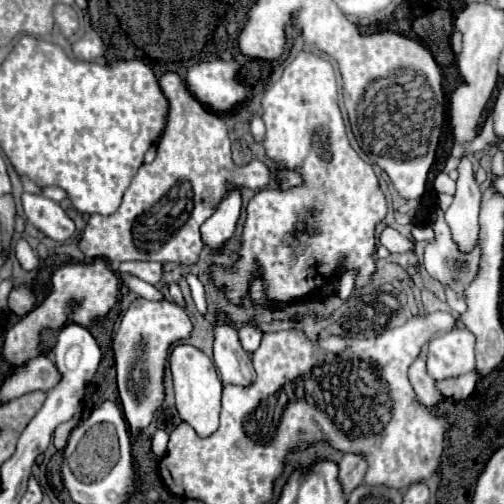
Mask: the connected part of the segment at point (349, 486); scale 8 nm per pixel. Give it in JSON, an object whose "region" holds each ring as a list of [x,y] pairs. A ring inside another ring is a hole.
{"region":[[[343,454],[339,460],[339,482],[343,486],[343,494],[349,496],[361,482],[367,472],[367,462],[361,454]]]}

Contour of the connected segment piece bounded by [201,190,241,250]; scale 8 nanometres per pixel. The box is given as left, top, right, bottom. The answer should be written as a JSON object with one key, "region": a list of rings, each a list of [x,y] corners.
{"region":[[[231,190],[227,194],[227,198],[219,204],[217,212],[203,224],[203,228],[201,228],[203,242],[209,248],[219,250],[221,244],[233,236],[239,214],[241,214],[241,194],[239,194],[239,190]]]}

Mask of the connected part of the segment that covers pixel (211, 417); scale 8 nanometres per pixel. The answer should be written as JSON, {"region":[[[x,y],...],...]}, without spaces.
{"region":[[[179,344],[171,352],[169,368],[175,384],[175,406],[181,420],[187,422],[201,438],[211,436],[219,428],[219,408],[221,408],[221,390],[223,390],[215,364],[201,350],[189,344]]]}

